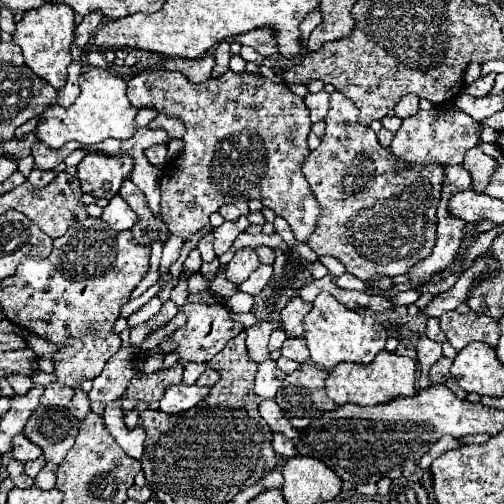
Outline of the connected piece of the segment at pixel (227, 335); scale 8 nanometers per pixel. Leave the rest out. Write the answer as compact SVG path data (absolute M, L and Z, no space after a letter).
M185 302L183 304L183 314L187 316L187 324L179 330L175 330L173 334L169 334L169 338L165 338L163 342L175 342L177 348L173 350L173 354L179 356L179 364L185 366L189 362L209 362L219 350L223 350L223 346L235 338L243 326L239 322L235 322L229 314L229 308L225 304L203 304L203 302Z

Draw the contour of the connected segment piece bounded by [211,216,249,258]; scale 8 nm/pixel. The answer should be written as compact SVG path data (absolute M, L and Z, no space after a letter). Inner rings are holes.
M247 216L235 220L235 222L223 222L219 228L215 228L211 234L215 238L213 242L213 250L215 250L215 256L219 258L221 254L225 254L229 250L229 246L233 244L233 240L237 238L237 234L241 234L245 228L249 226L247 222Z

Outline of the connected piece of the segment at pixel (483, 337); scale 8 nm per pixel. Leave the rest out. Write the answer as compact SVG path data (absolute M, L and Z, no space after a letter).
M449 310L439 318L439 322L441 322L441 330L447 336L447 342L457 352L475 340L495 346L499 338L497 320L487 318L487 314L475 314L475 312L461 314L457 310Z

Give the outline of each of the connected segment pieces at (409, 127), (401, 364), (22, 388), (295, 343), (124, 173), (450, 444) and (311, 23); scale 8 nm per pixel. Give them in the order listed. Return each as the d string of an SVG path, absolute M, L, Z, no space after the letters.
M433 108L433 110L419 110L411 118L405 118L401 128L395 132L391 150L395 156L399 156L403 162L409 164L439 162L451 166L461 164L465 152L473 148L479 140L481 140L481 124L475 122L467 112Z
M383 350L375 356L375 362L367 366L345 364L345 374L343 374L343 364L337 364L325 380L325 390L327 390L327 396L337 406L347 402L371 406L371 404L389 402L397 396L413 396L415 394L415 360L409 356L399 356L395 352Z
M9 374L7 380L9 380L11 388L13 388L17 394L25 394L29 388L33 388L31 378L27 378L27 376L23 376L23 374Z
M287 338L287 342L281 348L281 356L289 358L289 360L295 360L299 364L303 364L309 358L307 346L305 346L305 342L301 338Z
M87 154L77 166L77 178L83 192L93 194L95 198L113 198L119 192L119 186L127 180L133 170L131 156L105 156L105 154Z
M443 436L443 438L439 438L437 444L421 458L421 462L419 462L421 470L427 470L435 458L439 458L443 452L447 452L447 450L451 450L451 448L457 448L457 446L461 446L461 442L459 442L457 438L453 438L453 436Z
M317 8L317 10L313 10L311 14L307 14L307 18L303 18L303 22L299 24L299 28L301 28L301 38L299 38L299 42L303 42L303 50L307 48L307 38L309 38L309 34L321 24L321 18L323 18L323 12L321 12L321 8Z

